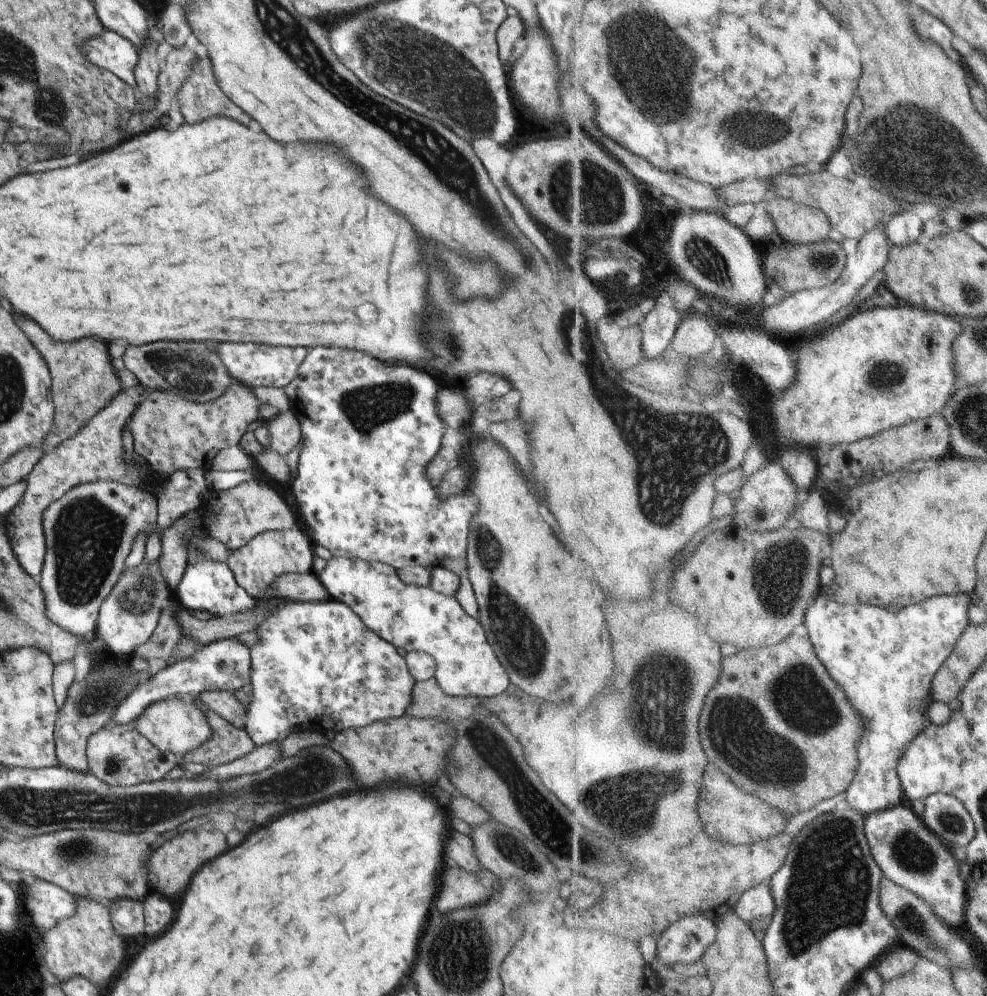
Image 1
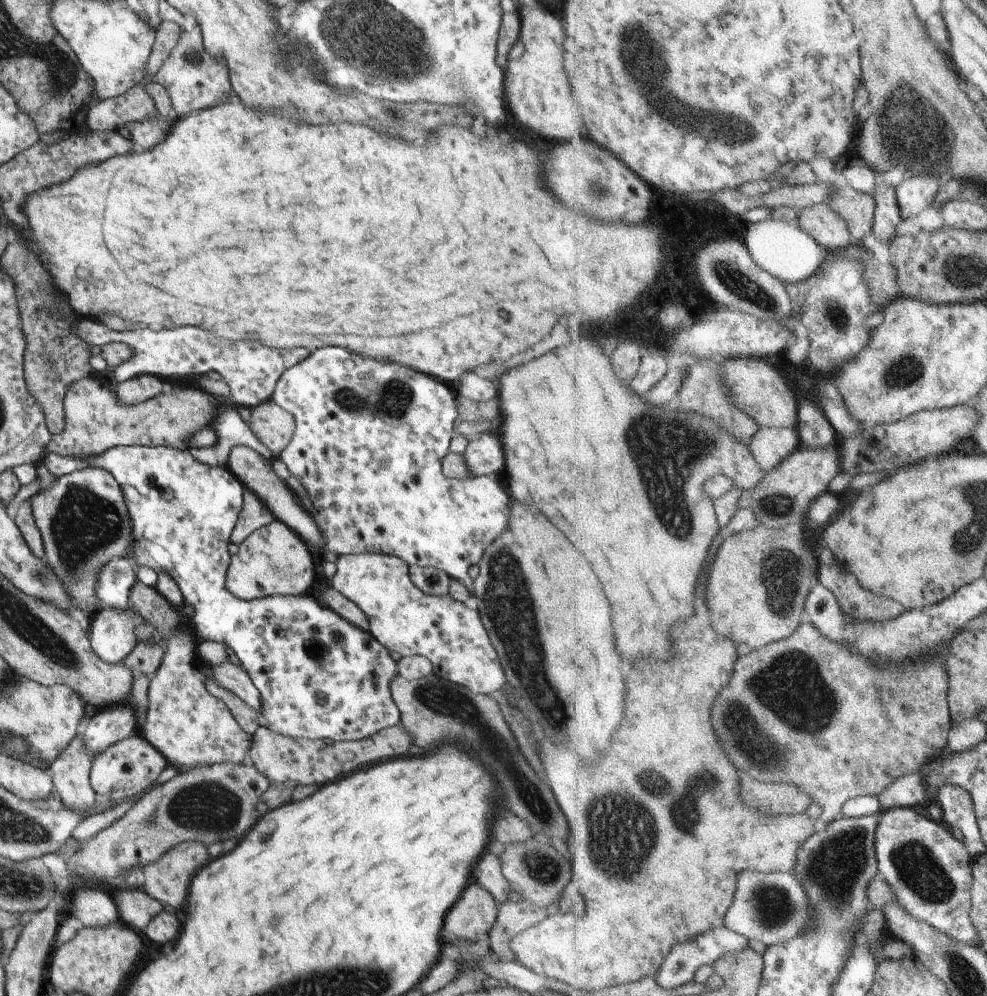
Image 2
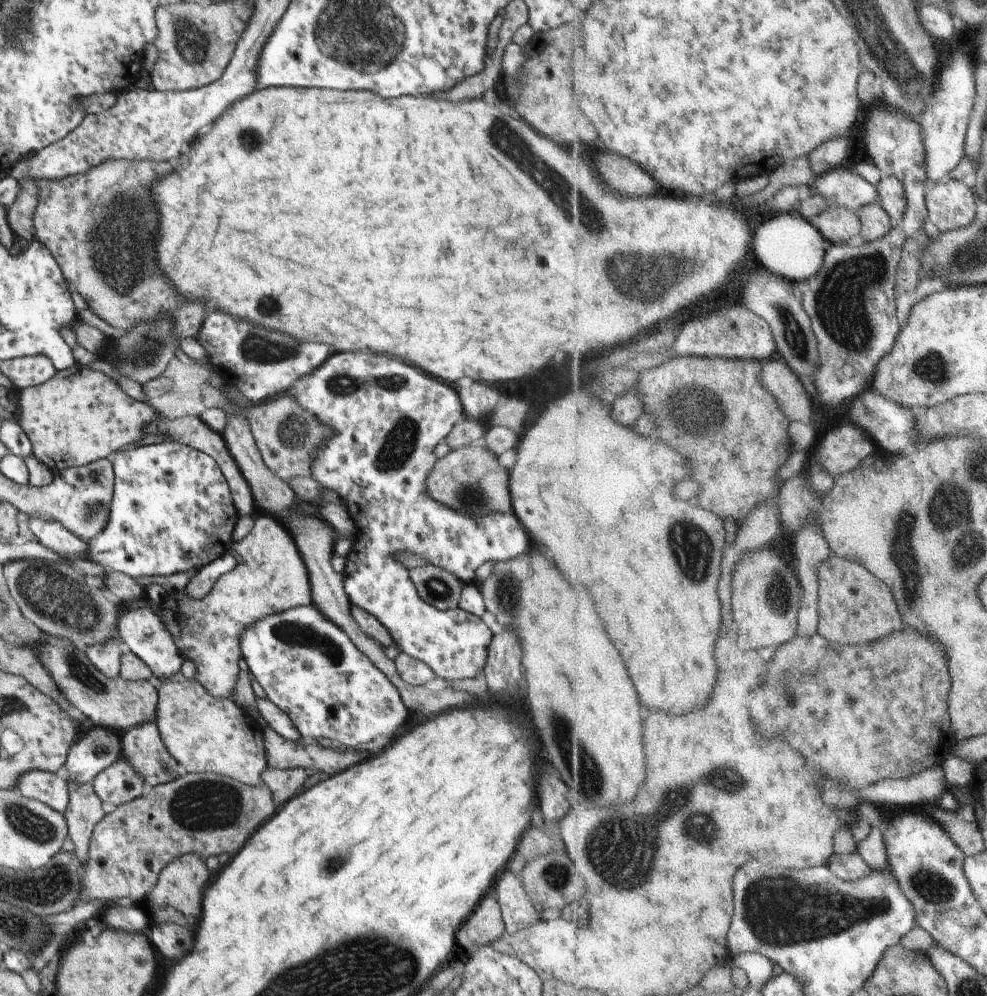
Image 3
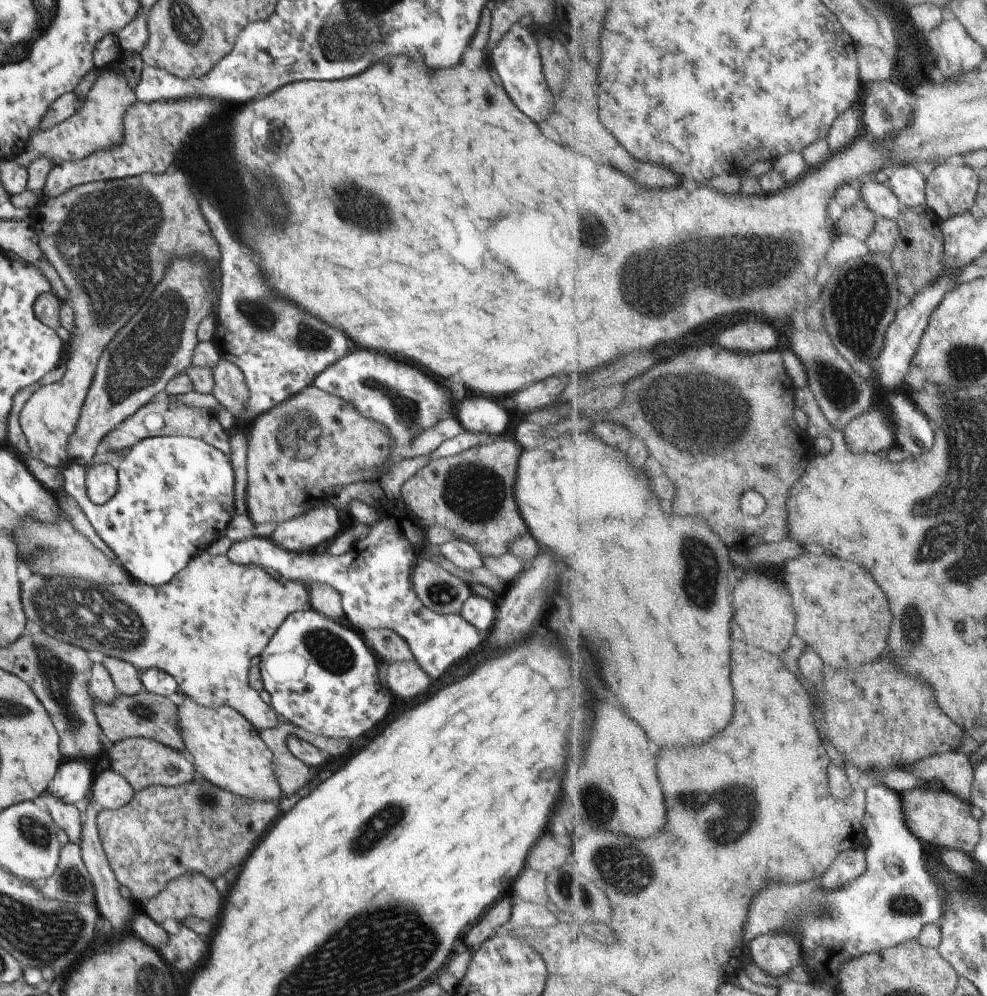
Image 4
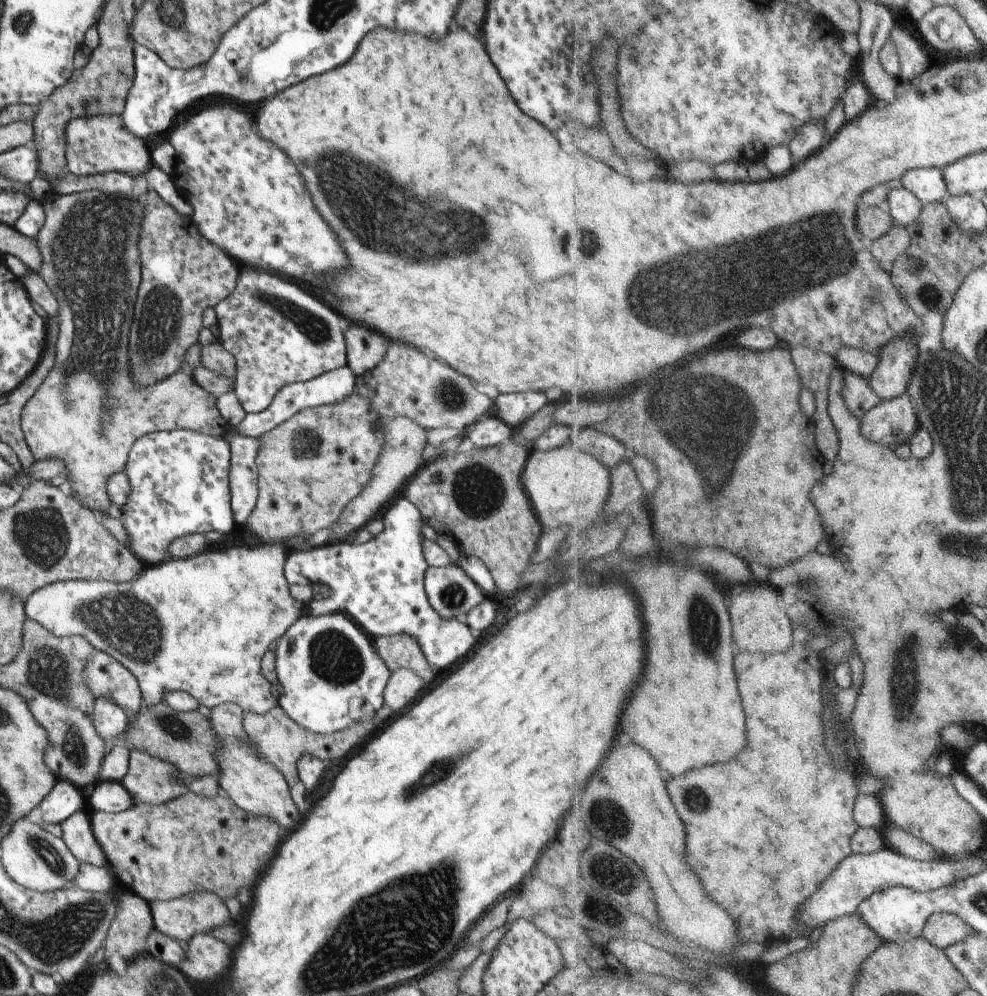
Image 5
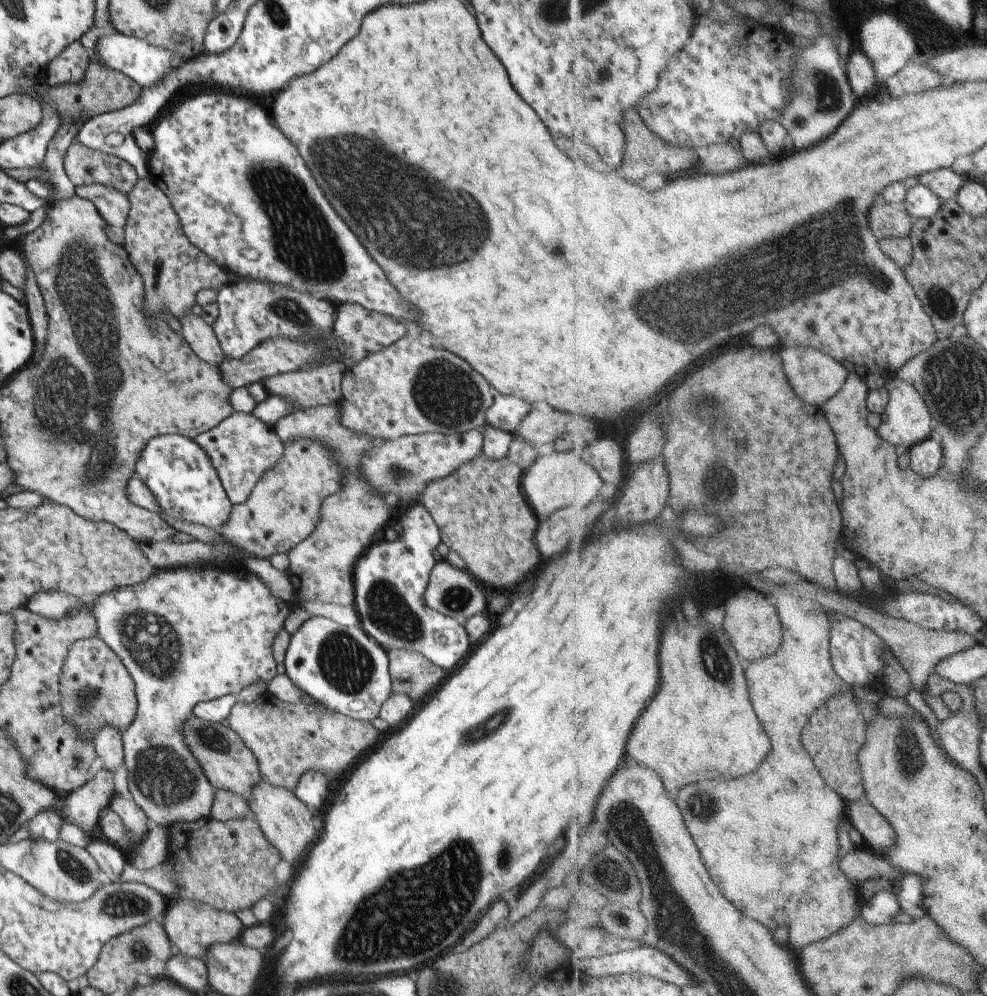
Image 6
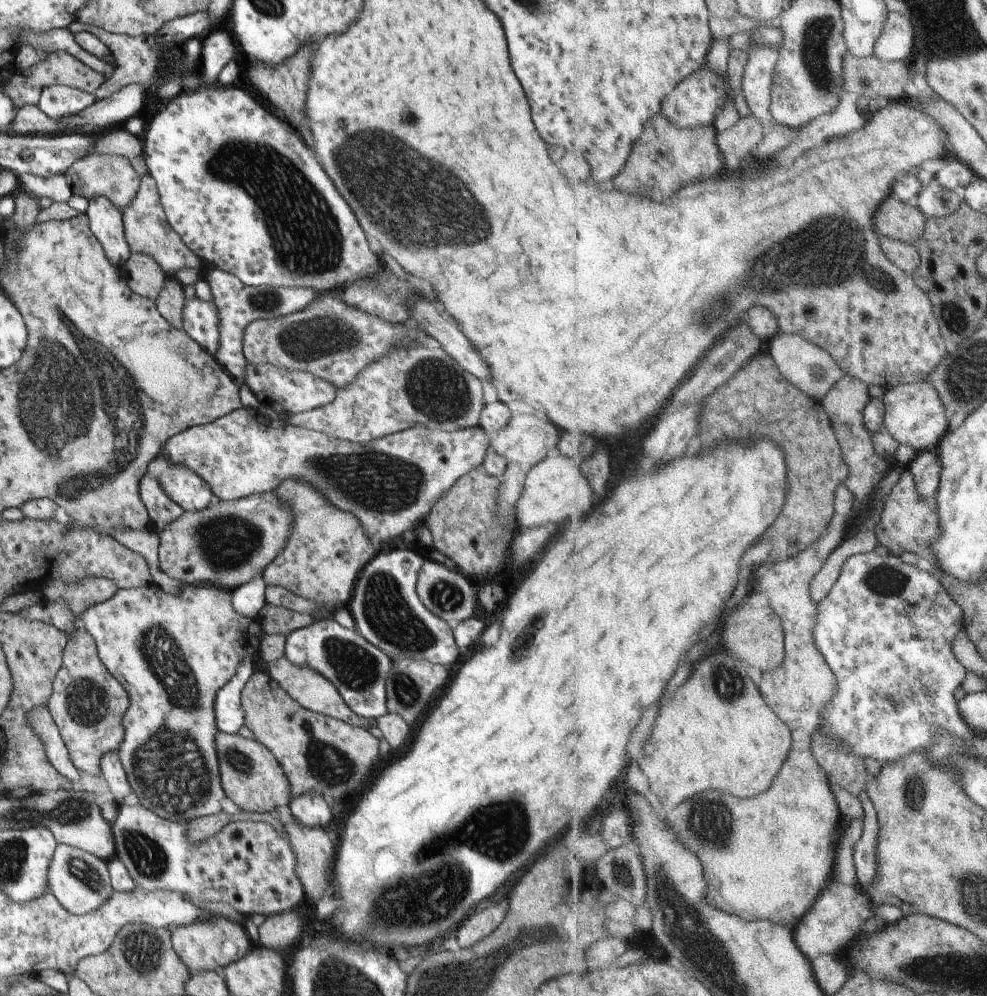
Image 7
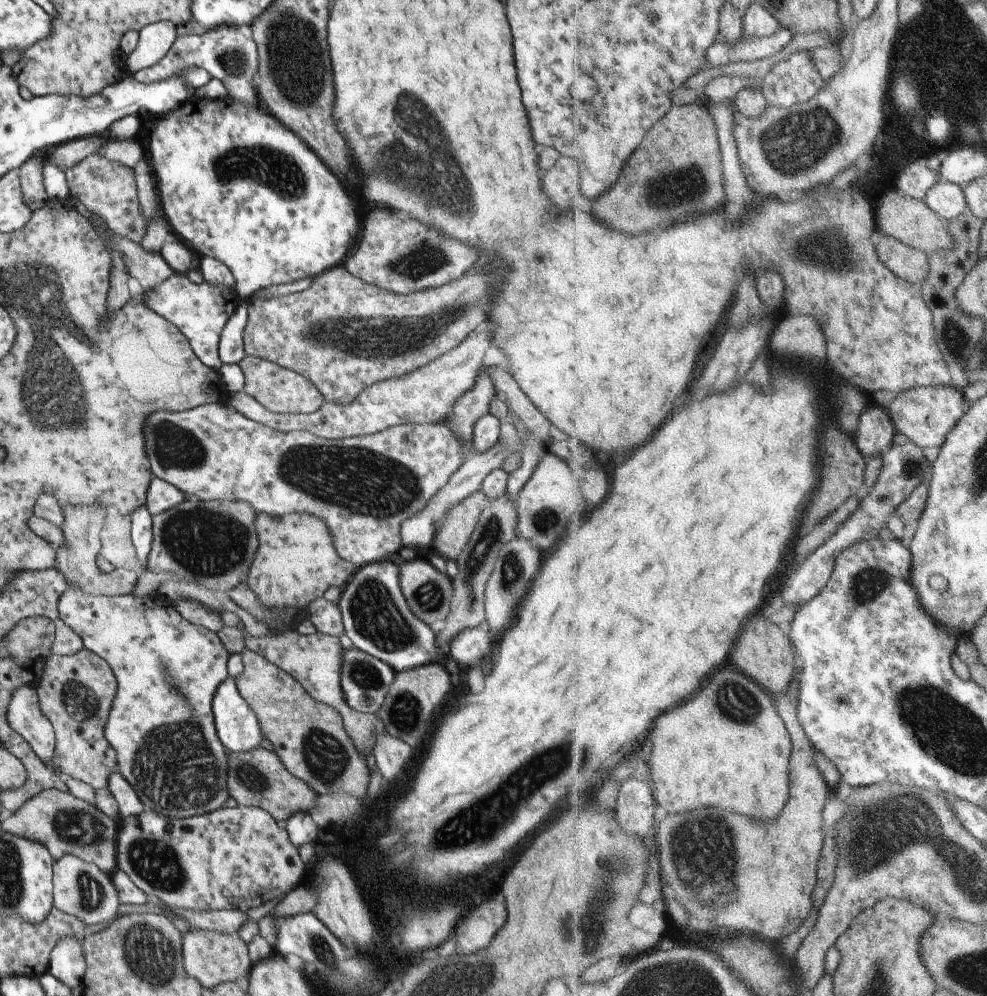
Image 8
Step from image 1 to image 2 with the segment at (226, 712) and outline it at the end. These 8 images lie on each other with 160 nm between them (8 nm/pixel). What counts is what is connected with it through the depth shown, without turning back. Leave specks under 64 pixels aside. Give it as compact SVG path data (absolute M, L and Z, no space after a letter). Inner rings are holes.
M210 675L205 677L204 687L207 692L217 700L220 700L231 713L239 728L252 736L260 725L257 712L255 712L243 699L237 698L232 692L221 688Z

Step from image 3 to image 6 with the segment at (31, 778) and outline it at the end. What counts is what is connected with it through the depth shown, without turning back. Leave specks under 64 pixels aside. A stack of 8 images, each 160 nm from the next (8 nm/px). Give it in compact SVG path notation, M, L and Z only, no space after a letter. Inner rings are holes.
M90 838L85 850L97 862L97 867L102 873L104 881L117 883L117 878L127 862L118 847L107 843L107 841Z

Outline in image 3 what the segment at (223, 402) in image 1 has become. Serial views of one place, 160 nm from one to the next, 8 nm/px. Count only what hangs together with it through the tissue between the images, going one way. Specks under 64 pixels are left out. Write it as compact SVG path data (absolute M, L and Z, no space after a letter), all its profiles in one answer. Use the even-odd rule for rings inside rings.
M69 367L68 369L55 371L55 374L49 380L43 381L41 384L20 389L18 396L18 424L29 439L34 457L39 462L43 462L53 475L67 467L80 467L97 459L105 459L111 452L119 450L119 448L123 448L123 446L127 446L132 442L137 442L144 434L167 434L171 440L207 454L218 464L219 470L228 484L233 504L239 514L233 527L232 540L235 542L241 540L241 538L247 536L253 526L257 508L248 484L241 476L235 462L233 462L221 434L214 433L197 416L181 416L181 418L173 418L172 420L166 419L159 412L155 412L153 408L150 408L148 401L137 401L123 393L117 383L114 383L113 379L110 379L101 371Z

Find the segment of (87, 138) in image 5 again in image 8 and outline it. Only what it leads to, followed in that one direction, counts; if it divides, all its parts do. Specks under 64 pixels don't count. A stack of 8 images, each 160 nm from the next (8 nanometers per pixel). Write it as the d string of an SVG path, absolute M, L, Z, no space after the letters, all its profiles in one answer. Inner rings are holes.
M93 153L66 168L64 175L68 198L77 199L90 213L98 214L113 233L134 243L138 243L143 238L147 224L140 213L132 169Z

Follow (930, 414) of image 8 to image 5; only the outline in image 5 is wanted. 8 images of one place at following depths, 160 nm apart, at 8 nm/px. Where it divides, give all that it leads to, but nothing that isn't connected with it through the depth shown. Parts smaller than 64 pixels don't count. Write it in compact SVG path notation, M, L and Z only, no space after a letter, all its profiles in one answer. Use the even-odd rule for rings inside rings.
M908 395L882 401L859 420L867 440L892 448L909 445L920 427L916 406Z

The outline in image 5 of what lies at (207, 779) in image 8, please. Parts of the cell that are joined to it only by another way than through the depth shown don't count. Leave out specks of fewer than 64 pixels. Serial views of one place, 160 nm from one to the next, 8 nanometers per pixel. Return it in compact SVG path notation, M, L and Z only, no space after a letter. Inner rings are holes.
M295 534L284 543L262 543L260 546L251 546L251 548L249 546L234 545L224 550L205 550L203 553L184 559L171 559L158 565L145 566L138 577L126 583L112 583L91 579L86 581L77 579L55 581L31 592L22 604L24 606L24 616L27 616L31 621L38 622L56 637L68 637L71 635L84 637L95 650L107 653L112 659L122 664L138 682L140 695L146 703L146 706L143 708L147 708L149 705L163 703L162 696L166 695L167 691L181 691L194 697L199 705L201 704L208 708L213 708L213 706L217 706L223 702L229 702L239 705L242 712L263 715L277 706L277 704L275 697L273 697L269 689L270 684L268 680L265 680L265 677L260 671L261 657L265 654L267 648L269 648L269 644L273 644L292 622L295 622L300 616L308 614L308 606L305 606L301 601L292 597L288 591L288 582L282 573L282 566L287 551L306 549L303 545L309 537L309 534ZM142 749L129 751L128 769L120 780L133 802L160 805L183 793L189 793L184 783L182 787L172 782L172 774L178 769L152 757Z

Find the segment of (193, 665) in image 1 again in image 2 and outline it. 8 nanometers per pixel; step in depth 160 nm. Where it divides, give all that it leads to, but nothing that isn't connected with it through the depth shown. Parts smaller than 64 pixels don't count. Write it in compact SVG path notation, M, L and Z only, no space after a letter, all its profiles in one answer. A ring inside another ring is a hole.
M196 658L193 664L203 676L203 682L205 682L205 677L210 675L221 688L243 699L255 712L258 712L260 709L259 693L241 665L235 665L229 659L217 665L208 665L199 658ZM123 701L96 712L91 719L79 722L76 732L92 759L99 751L138 729L138 714L134 702Z

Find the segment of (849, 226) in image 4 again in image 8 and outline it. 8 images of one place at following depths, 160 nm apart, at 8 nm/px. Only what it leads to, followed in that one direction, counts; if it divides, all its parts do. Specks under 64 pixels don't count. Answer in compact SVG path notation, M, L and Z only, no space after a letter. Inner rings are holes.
M889 192L883 196L876 214L878 233L889 235L910 247L921 249L928 254L935 251L945 251L954 247L954 237L950 233L947 222L933 212L925 201L903 196L899 192Z

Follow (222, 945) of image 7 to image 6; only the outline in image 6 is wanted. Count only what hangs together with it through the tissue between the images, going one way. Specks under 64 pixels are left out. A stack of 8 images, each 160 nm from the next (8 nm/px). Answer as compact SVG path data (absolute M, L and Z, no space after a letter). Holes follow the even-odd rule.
M178 898L168 901L161 926L167 934L169 943L174 947L174 951L197 959L205 956L205 952L207 952L207 948L211 948L211 944L229 944L229 942L238 941L243 930L241 922L233 912L221 911L208 907L207 904Z

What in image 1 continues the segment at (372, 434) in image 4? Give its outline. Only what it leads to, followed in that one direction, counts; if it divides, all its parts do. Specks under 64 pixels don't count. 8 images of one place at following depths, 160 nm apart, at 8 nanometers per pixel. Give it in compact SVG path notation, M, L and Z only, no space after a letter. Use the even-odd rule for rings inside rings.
M291 410L279 412L271 420L263 421L270 436L269 449L284 457L300 439L300 428Z

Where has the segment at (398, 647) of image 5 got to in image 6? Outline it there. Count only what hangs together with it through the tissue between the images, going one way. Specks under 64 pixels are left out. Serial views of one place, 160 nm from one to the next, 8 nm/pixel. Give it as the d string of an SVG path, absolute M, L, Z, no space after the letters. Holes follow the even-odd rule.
M392 649L386 656L391 693L407 696L411 704L433 692L446 675L419 652Z

